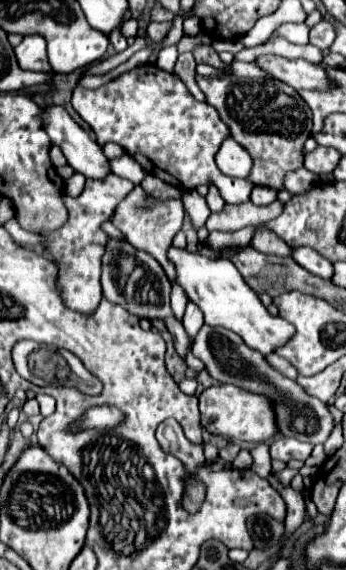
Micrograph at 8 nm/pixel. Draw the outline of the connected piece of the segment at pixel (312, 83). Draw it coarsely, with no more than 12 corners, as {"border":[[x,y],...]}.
{"border":[[259,56],[257,66],[295,90],[327,88],[307,60]]}

